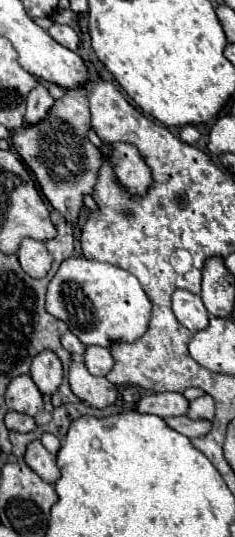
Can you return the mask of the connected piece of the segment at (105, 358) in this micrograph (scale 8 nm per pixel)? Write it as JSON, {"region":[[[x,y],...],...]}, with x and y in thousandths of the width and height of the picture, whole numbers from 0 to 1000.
{"region":[[[370,644],[362,659],[362,682],[396,700],[455,700],[455,693],[481,685],[481,667],[455,648],[430,644]]]}

